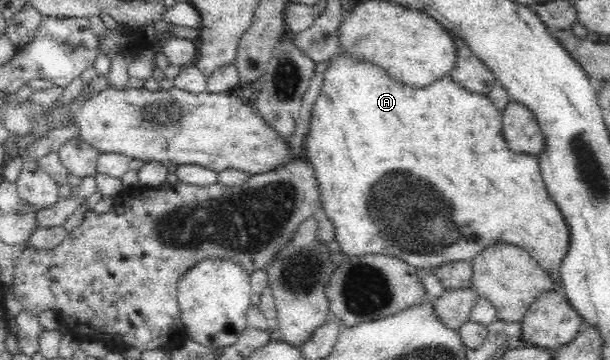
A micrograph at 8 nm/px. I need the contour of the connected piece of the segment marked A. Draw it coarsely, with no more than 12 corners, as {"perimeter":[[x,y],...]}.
{"perimeter":[[339,45],[305,150],[341,251],[416,268],[569,229],[487,95]]}

